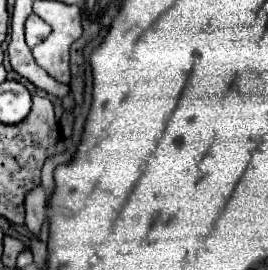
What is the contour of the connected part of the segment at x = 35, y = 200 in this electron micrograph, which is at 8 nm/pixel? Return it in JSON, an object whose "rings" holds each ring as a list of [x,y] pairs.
{"rings":[[[35,186],[25,194],[25,226],[33,232],[39,234],[41,224],[47,214],[47,192],[41,186]]]}

